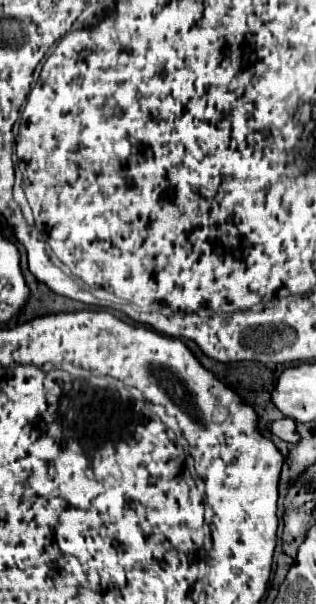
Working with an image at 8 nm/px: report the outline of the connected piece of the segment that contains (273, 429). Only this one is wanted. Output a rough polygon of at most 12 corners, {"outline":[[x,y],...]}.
{"outline":[[291,418],[273,420],[269,432],[287,442],[299,442]]}

